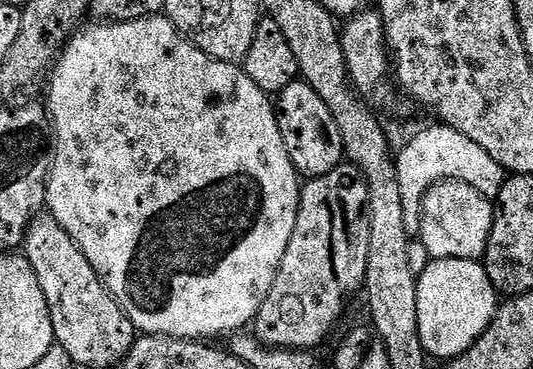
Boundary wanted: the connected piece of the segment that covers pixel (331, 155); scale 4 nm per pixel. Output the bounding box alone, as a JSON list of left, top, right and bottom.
[277,81,346,176]

